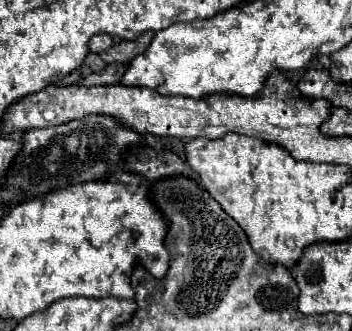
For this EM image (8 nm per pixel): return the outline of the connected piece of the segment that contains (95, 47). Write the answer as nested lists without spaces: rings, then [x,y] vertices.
[[[98,33],[98,35],[94,35],[90,39],[90,51],[92,53],[102,53],[102,51],[106,51],[112,45],[114,45],[114,37],[108,35],[108,33]]]

